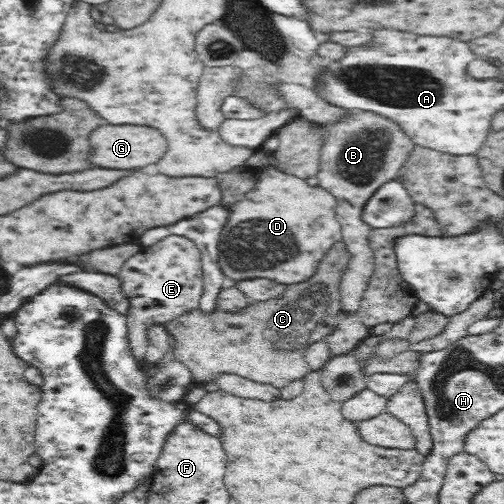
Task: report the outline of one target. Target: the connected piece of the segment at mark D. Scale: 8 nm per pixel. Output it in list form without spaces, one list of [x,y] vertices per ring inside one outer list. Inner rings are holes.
[[[272,168],[262,169],[258,180],[253,191],[227,216],[219,242],[221,271],[235,282],[274,278],[280,284],[293,285],[307,281],[316,274],[333,244],[342,240],[336,220],[336,198],[322,188],[310,188],[304,180]]]

